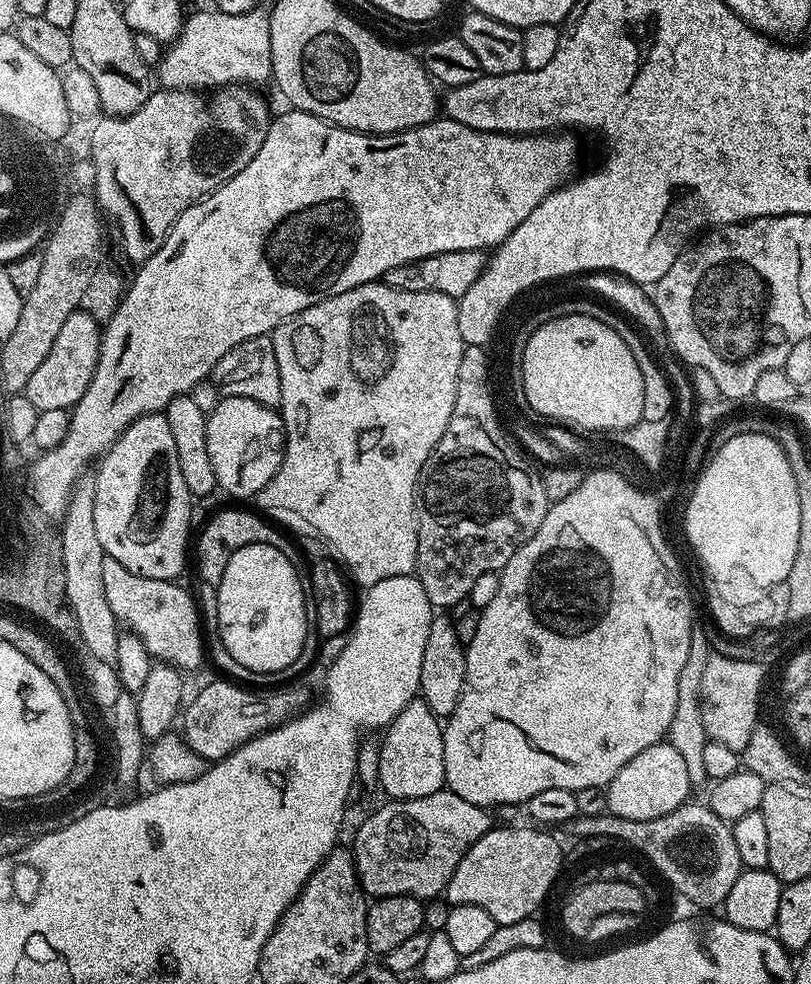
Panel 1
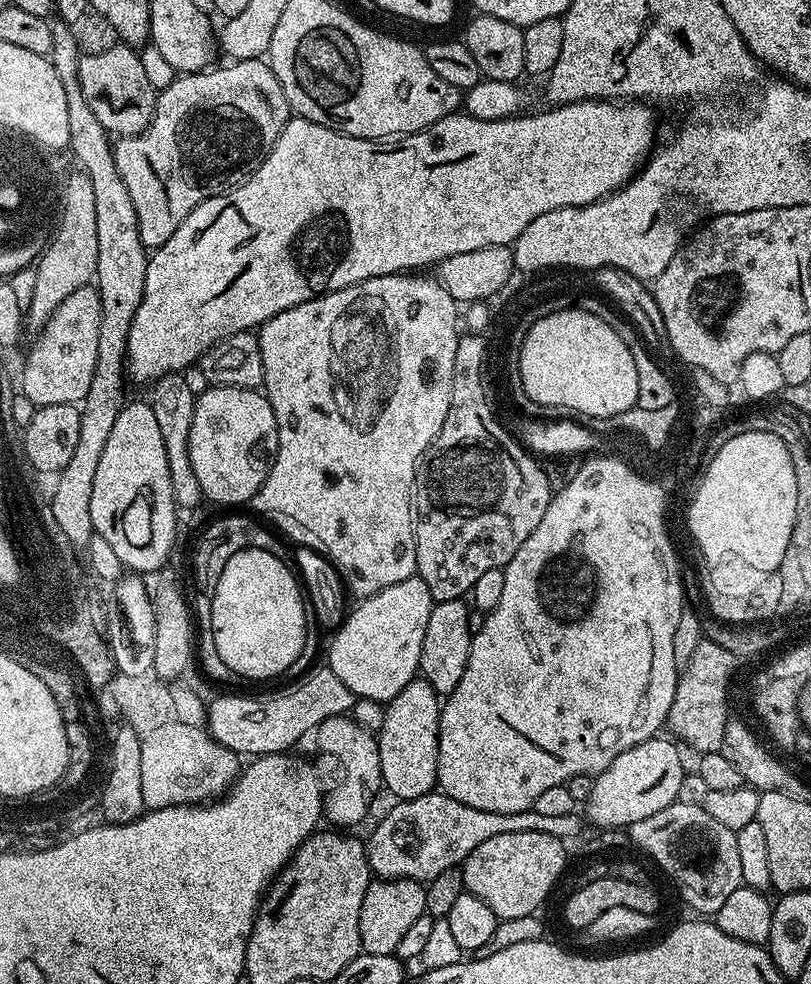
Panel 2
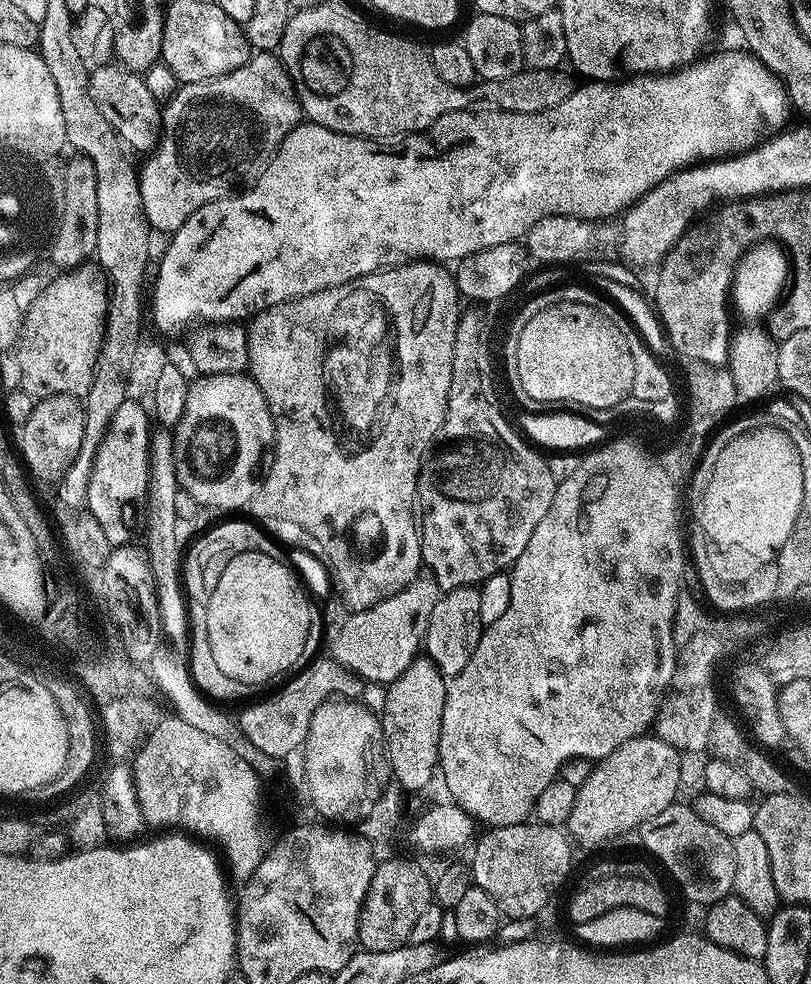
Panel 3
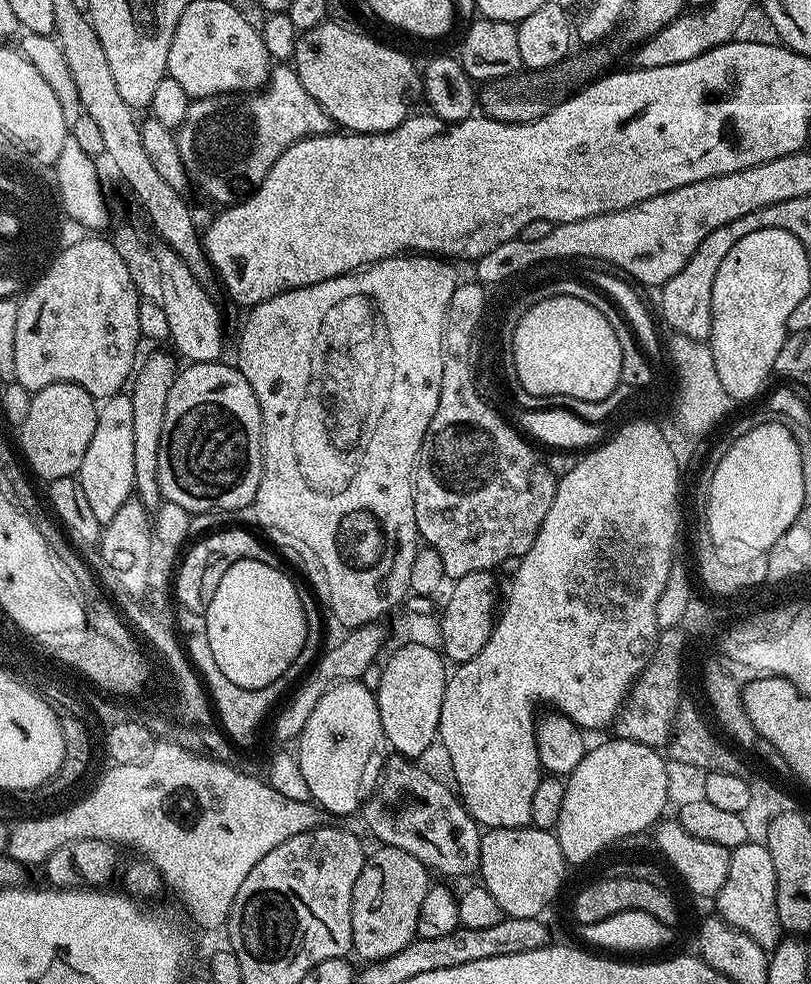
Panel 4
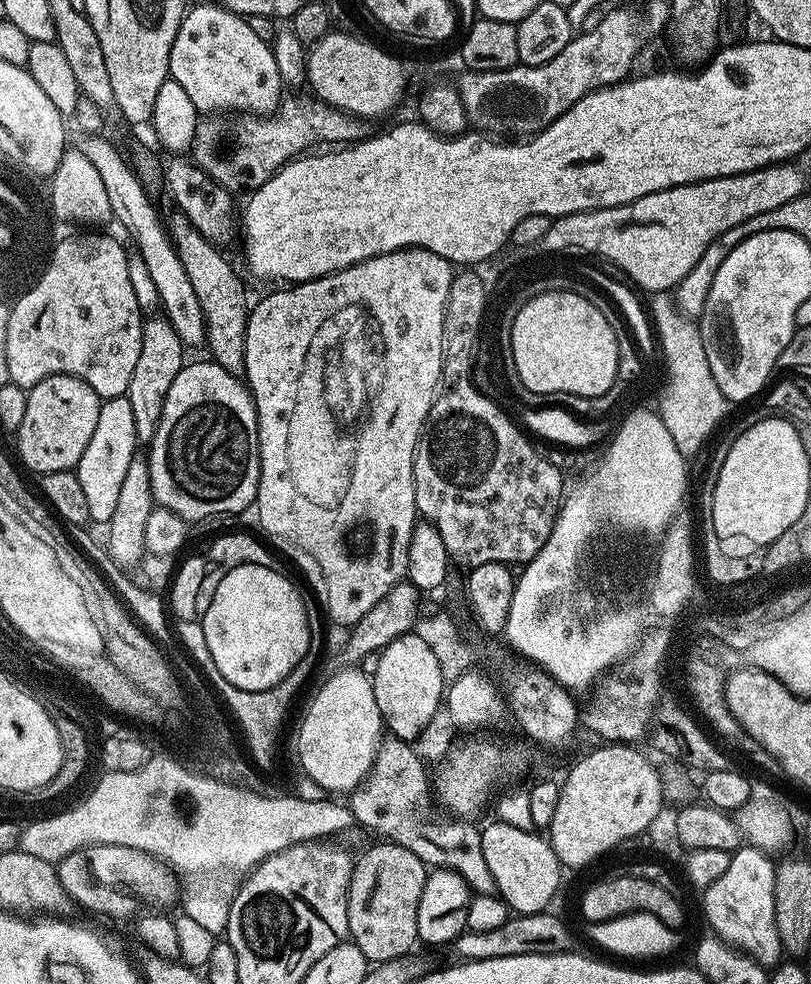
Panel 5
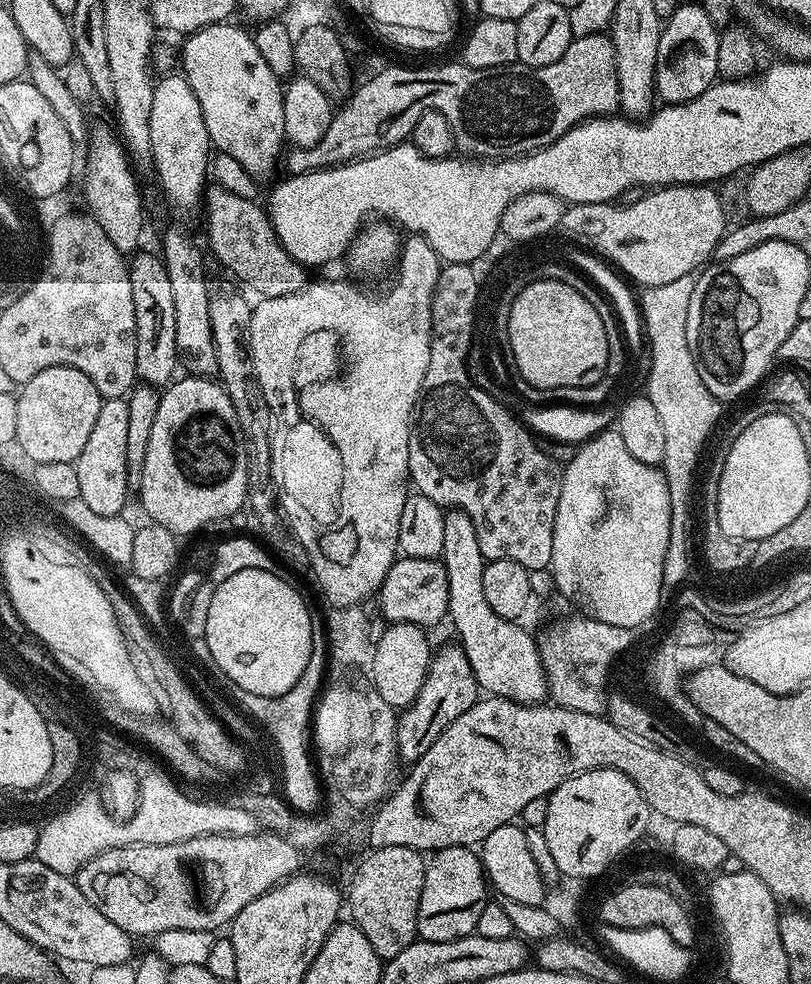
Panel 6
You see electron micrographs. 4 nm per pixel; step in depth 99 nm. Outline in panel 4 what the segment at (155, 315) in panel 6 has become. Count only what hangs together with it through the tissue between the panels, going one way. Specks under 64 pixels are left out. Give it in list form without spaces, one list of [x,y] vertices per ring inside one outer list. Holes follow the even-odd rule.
[[[171,351],[168,352],[152,352],[145,360],[143,357],[130,384],[134,406],[134,494],[149,510],[159,508],[162,503],[158,446],[162,442],[162,425],[166,422],[166,398],[170,398],[170,386],[176,380],[178,371],[177,357]]]

